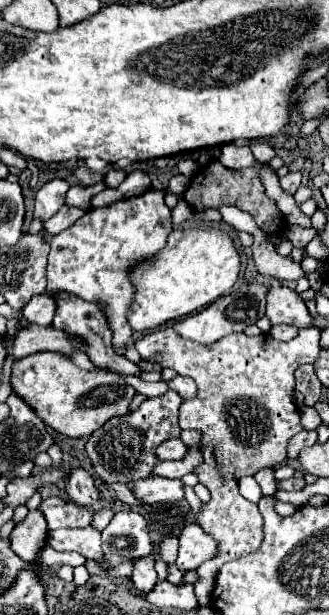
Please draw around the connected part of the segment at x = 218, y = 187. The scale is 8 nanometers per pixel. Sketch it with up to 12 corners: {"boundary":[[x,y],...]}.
{"boundary":[[220,160],[200,168],[184,200],[198,210],[236,206],[274,234],[282,212],[256,168]]}

